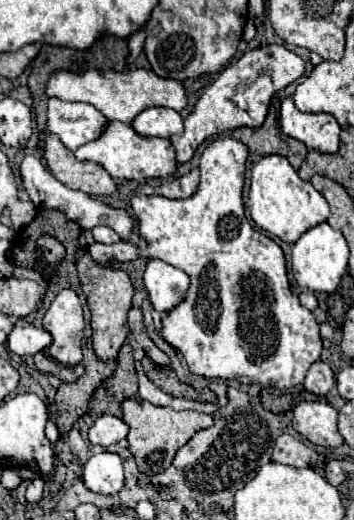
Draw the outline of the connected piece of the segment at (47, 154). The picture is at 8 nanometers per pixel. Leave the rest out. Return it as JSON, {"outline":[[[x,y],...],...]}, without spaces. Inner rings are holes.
{"outline":[[[51,132],[45,136],[43,160],[49,172],[71,190],[81,190],[89,196],[109,196],[117,190],[115,180],[105,168],[93,162],[77,162],[73,152],[67,150]]]}

